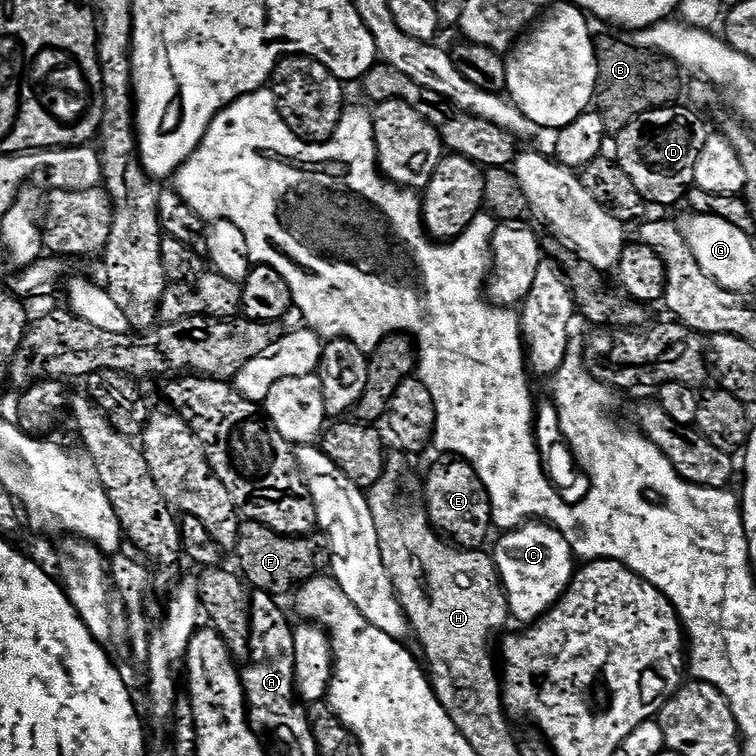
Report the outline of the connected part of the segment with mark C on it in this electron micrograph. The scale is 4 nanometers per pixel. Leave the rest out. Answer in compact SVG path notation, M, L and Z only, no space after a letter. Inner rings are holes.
M525 522L518 528L507 529L501 536L504 537L490 555L508 599L508 611L513 621L521 620L521 625L531 626L559 602L572 581L572 547L557 528L543 522Z

